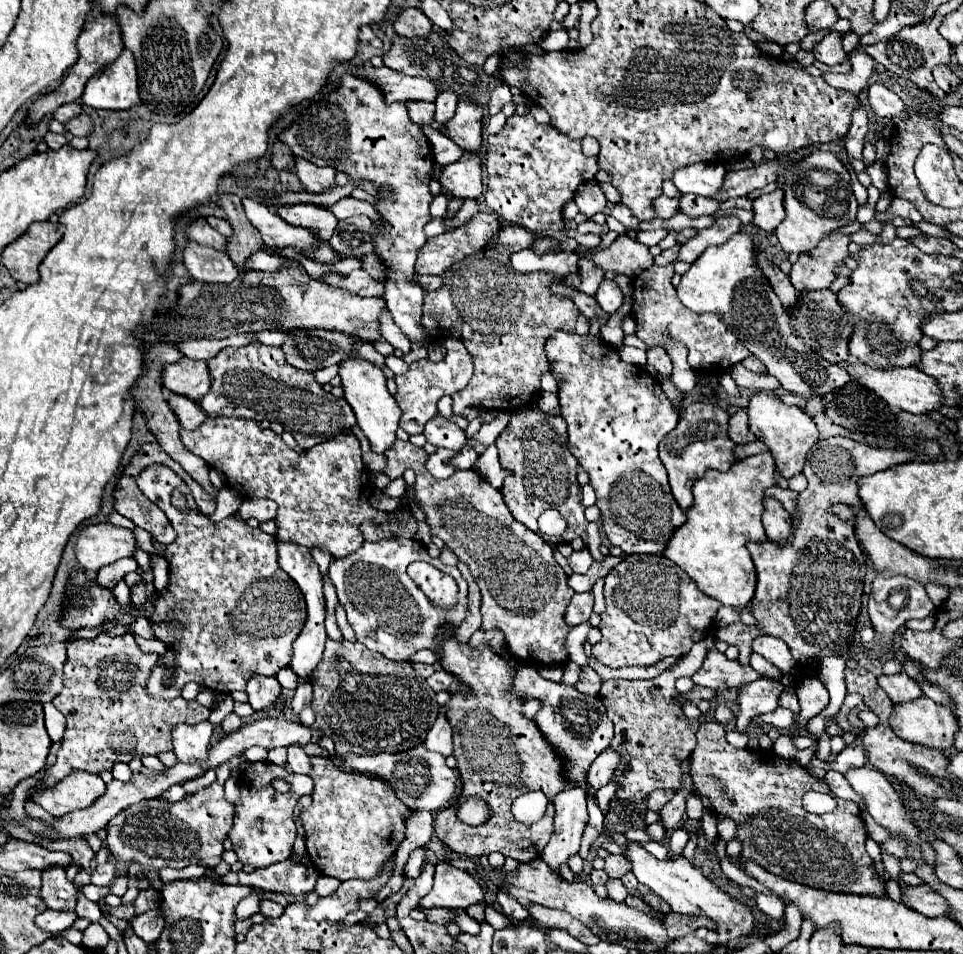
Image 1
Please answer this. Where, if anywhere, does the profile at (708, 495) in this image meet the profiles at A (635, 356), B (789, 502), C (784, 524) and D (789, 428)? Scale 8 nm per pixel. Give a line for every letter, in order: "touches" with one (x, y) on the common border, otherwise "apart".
A: apart
B: touches (766, 488)
C: touches (761, 519)
D: touches (773, 459)

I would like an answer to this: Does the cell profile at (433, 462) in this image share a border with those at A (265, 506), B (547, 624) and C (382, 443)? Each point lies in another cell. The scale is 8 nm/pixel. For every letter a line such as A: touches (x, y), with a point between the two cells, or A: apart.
A: apart
B: touches (432, 475)
C: apart

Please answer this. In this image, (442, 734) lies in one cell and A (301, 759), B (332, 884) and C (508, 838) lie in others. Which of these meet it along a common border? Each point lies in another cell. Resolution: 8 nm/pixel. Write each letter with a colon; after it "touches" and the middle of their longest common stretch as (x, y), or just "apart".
A: apart
B: apart
C: touches (451, 731)

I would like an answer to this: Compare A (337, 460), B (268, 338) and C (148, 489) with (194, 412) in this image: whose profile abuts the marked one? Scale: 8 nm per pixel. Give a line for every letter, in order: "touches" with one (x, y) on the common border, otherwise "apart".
A: touches (196, 428)
B: apart
C: apart

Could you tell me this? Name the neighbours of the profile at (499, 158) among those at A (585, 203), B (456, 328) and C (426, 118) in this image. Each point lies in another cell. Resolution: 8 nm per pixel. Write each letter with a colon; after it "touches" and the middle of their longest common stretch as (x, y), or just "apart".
A: touches (579, 185)
B: touches (523, 228)
C: apart

